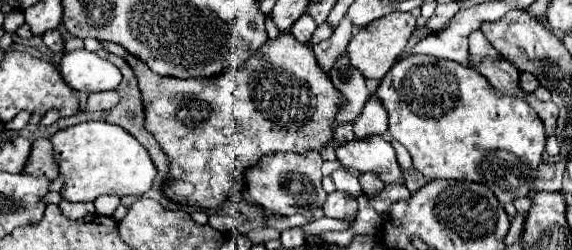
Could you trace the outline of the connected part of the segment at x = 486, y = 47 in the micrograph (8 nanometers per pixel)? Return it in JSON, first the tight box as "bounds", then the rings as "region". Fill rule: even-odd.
{"bounds":[469,30,499,64],"region":[[[477,30],[477,32],[473,32],[473,34],[469,36],[469,60],[471,60],[473,64],[479,64],[481,58],[485,58],[485,56],[497,58],[499,52],[495,52],[495,48],[487,42],[487,38],[483,36],[483,32]]]}

